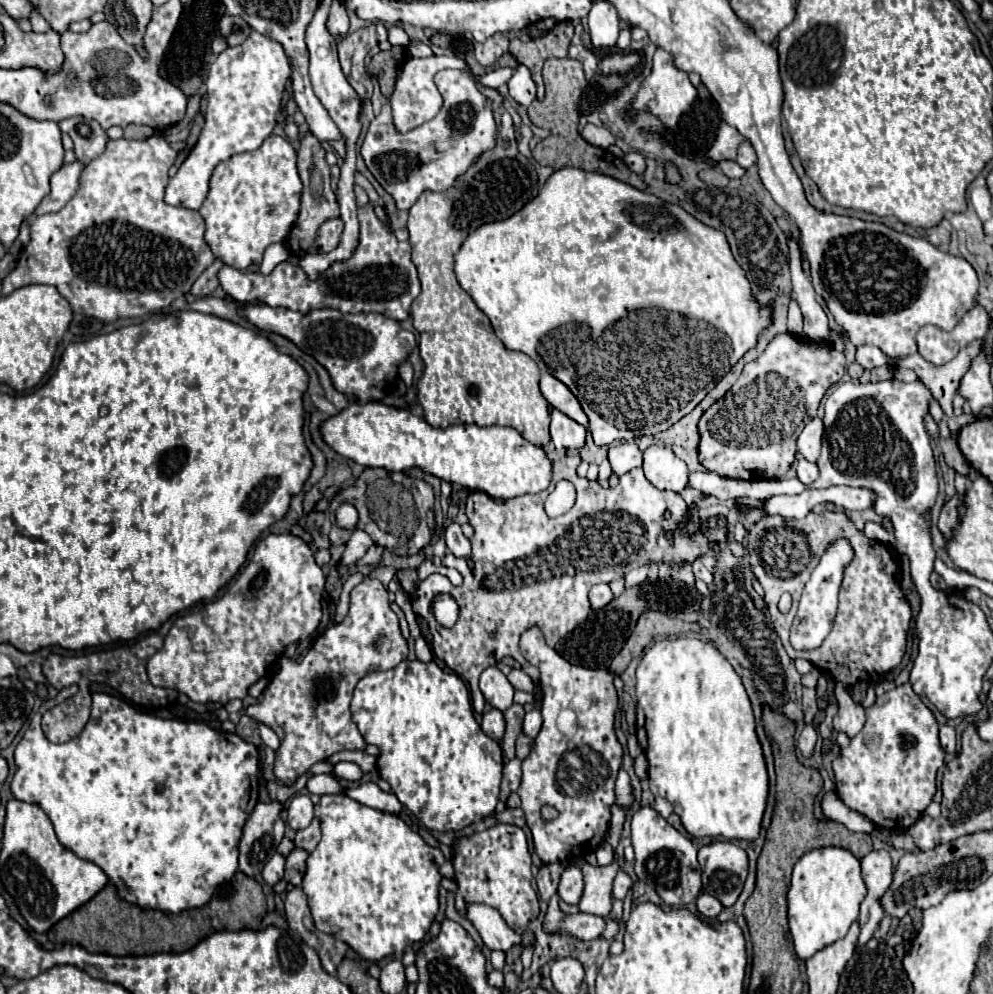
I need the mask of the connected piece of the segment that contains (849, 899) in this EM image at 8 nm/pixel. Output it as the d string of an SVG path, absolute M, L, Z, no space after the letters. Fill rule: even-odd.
M818 848L818 850L806 852L794 866L792 882L788 890L788 924L790 924L796 956L800 960L808 960L818 950L844 938L850 924L858 918L858 906L864 900L864 896L866 896L866 886L860 872L860 860L856 856L852 856L844 848Z

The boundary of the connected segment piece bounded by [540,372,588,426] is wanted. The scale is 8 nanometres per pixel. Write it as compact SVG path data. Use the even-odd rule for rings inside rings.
M544 372L540 378L540 390L544 394L544 398L550 402L552 408L564 412L568 418L576 420L582 426L588 426L588 418L580 406L580 402L576 400L576 396L568 390L566 384L562 384L560 380L556 380L552 374Z

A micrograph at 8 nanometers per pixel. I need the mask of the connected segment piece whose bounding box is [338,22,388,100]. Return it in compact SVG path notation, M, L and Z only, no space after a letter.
M377 22L348 34L338 44L342 72L362 100L372 96L372 82L370 82L370 74L366 72L364 58L370 52L370 48L379 45L380 40L387 39L388 28L383 23Z

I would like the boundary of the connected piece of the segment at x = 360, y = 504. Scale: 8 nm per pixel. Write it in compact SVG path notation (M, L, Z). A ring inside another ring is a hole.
M368 468L354 486L342 490L336 498L352 498L352 504L358 510L358 524L356 528L364 528L364 532L370 534L372 540L380 540L382 544L392 544L392 548L400 548L400 552L396 556L412 556L418 552L416 544L414 544L414 534L420 528L420 524L424 524L424 528L434 528L434 492L432 488L422 482L422 480L414 480L404 472L388 472L384 468ZM372 518L384 518L388 524L388 532L392 532L392 536L388 532L376 532L376 524L370 520ZM402 540L408 540L408 544L402 544Z

